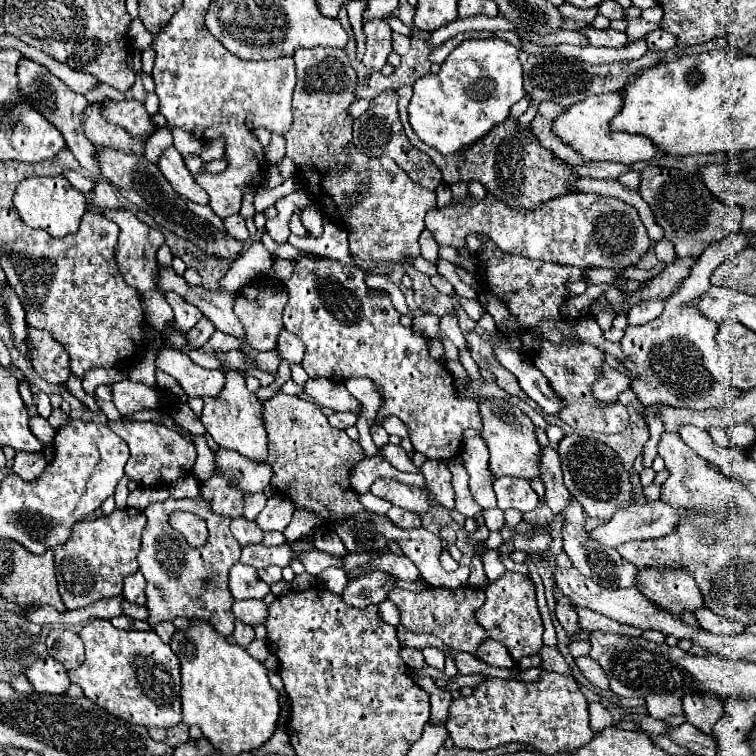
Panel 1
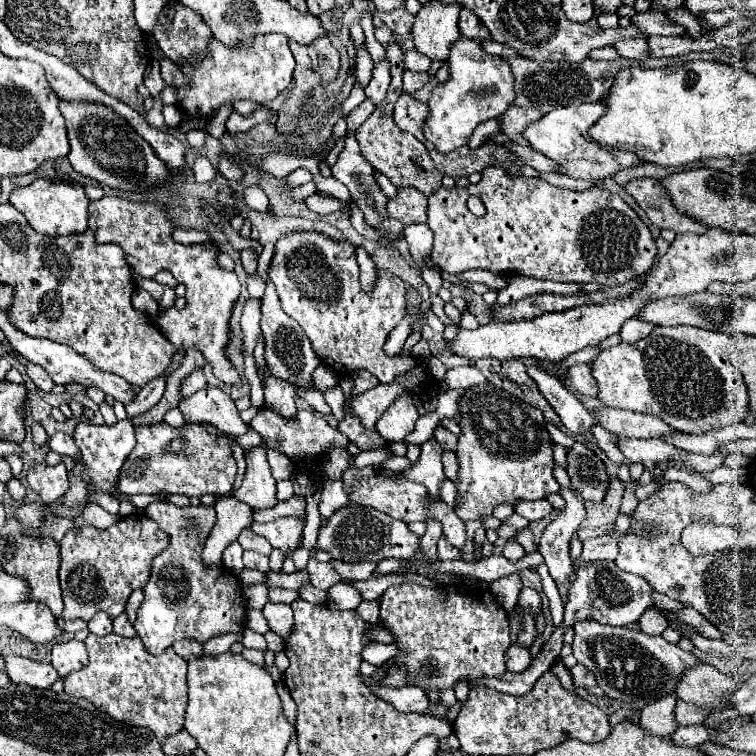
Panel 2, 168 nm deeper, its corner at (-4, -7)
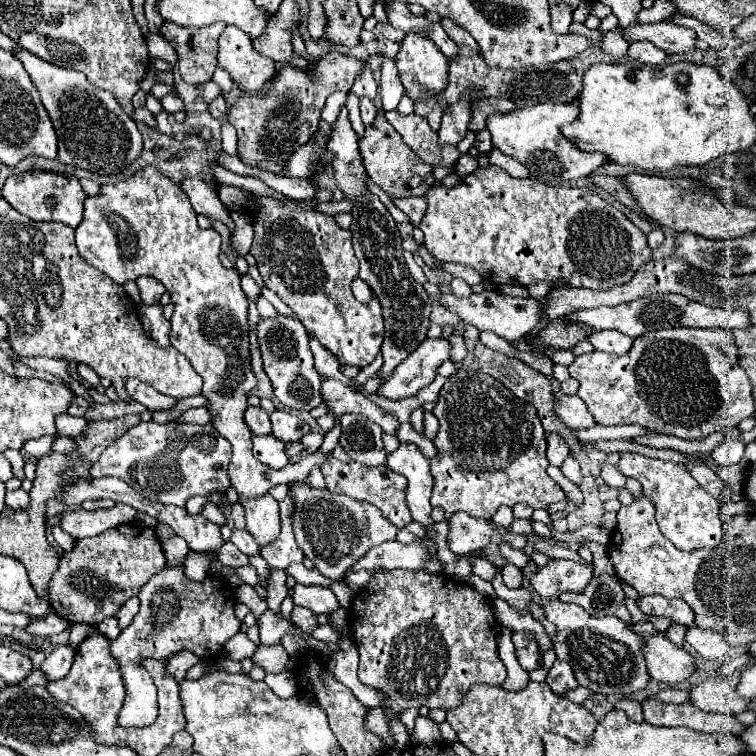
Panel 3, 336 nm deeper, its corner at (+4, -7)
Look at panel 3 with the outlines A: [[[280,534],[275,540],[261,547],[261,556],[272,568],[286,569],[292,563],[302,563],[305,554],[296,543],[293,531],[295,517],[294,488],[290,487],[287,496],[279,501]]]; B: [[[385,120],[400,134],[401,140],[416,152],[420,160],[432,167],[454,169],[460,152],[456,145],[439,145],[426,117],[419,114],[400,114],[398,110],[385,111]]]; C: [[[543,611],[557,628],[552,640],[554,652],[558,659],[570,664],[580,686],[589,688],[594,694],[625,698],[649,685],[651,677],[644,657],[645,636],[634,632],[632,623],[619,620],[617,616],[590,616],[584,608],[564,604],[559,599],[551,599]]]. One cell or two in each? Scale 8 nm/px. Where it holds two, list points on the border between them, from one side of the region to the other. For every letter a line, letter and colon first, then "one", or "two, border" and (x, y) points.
A: one
B: one
C: one

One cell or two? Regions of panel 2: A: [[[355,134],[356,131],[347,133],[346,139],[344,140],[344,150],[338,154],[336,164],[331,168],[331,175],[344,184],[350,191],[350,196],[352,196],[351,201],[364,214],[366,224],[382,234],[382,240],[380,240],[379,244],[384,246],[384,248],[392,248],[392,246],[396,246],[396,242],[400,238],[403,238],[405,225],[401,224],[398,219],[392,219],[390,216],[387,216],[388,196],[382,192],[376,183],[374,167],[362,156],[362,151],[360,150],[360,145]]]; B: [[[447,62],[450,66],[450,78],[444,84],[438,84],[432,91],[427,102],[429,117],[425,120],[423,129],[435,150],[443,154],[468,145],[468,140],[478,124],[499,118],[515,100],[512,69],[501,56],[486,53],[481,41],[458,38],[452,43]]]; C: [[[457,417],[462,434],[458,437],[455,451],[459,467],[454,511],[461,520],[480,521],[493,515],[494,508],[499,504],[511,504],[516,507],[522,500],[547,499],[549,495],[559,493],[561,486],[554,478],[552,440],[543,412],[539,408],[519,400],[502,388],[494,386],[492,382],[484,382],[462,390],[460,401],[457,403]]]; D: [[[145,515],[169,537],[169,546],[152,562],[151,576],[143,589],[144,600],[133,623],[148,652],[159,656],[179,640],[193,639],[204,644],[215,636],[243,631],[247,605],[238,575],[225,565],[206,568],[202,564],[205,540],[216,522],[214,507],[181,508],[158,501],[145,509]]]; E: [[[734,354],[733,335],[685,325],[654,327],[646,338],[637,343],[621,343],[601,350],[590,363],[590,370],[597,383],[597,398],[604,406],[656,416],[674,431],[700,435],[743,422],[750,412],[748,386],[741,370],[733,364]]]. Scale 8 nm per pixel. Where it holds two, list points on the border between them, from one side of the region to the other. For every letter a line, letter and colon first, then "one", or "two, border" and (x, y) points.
A: one
B: one
C: one
D: one
E: one

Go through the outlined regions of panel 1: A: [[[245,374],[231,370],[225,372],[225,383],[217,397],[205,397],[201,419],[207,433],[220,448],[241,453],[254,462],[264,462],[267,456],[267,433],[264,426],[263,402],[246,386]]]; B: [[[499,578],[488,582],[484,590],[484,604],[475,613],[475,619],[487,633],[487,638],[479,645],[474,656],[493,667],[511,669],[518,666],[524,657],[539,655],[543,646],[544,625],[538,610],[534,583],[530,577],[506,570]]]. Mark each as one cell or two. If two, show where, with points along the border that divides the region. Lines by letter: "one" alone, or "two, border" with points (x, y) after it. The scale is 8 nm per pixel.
A: one
B: two, border (487, 638), (499, 642), (515, 665)

